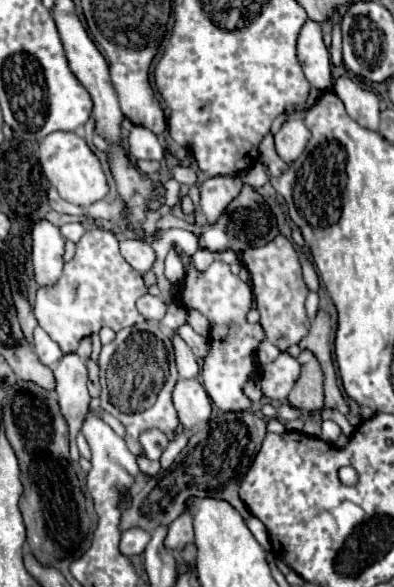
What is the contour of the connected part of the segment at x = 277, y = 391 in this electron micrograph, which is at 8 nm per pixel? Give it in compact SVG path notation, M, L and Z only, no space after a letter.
M280 352L280 356L270 362L264 364L260 370L260 386L262 386L262 394L266 398L272 400L286 400L288 392L292 390L294 382L300 376L300 364L294 356L290 356L288 352Z

